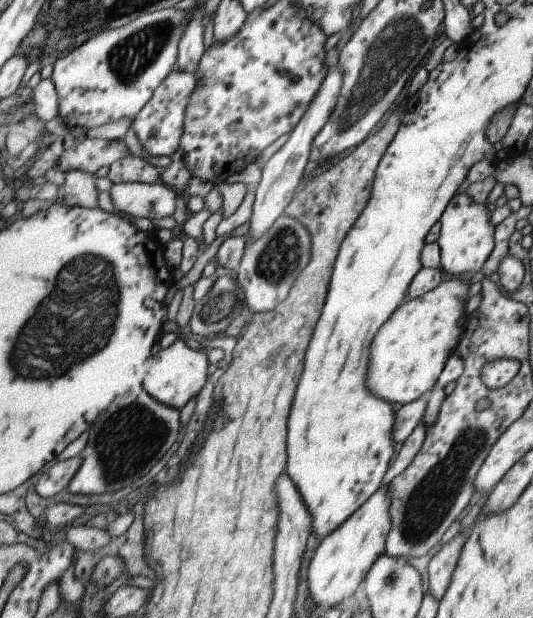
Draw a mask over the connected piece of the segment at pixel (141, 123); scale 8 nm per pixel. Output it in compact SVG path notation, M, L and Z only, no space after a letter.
M174 70L154 89L151 99L139 110L132 121L133 134L137 137L143 152L149 156L170 156L178 150L184 130L184 113L188 99L196 84L195 76Z

